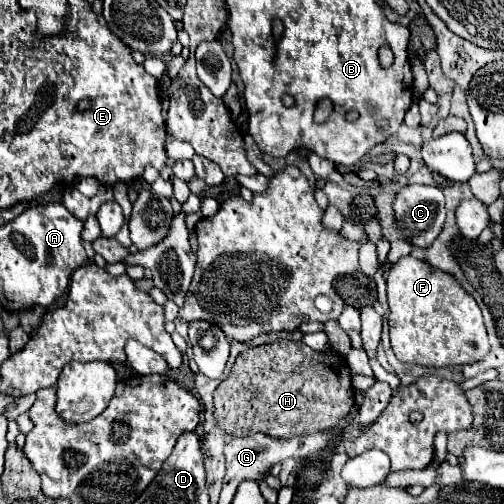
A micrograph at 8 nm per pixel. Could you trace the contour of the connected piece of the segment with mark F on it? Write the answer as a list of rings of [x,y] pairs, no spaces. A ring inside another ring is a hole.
[[[412,255],[402,257],[386,275],[390,305],[390,341],[402,363],[422,367],[456,367],[488,355],[488,333],[478,303],[448,273]]]

